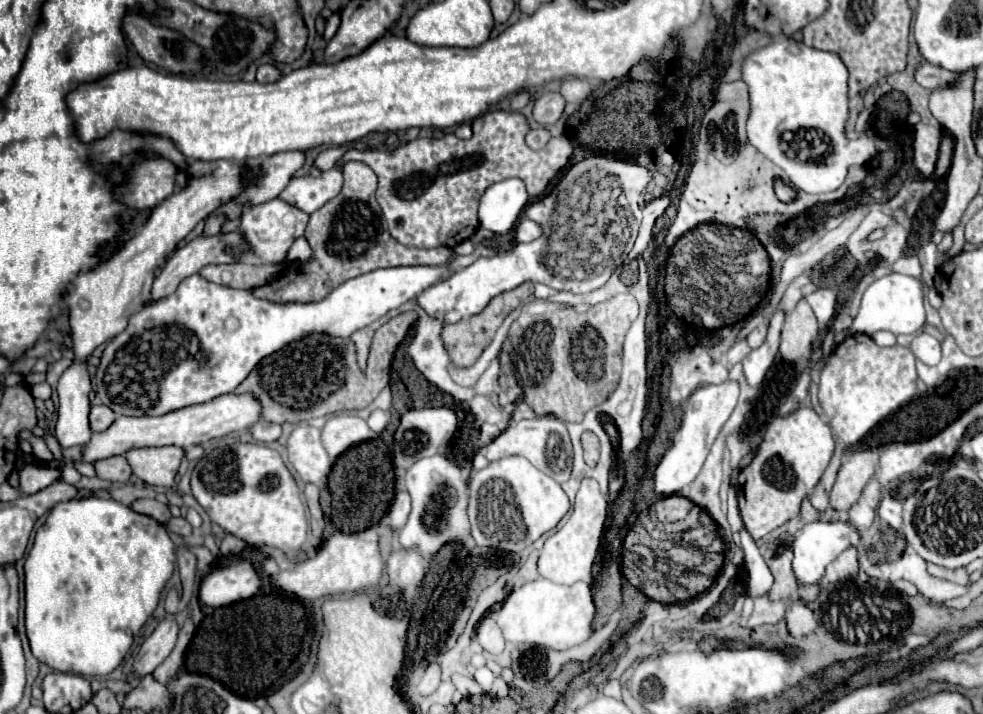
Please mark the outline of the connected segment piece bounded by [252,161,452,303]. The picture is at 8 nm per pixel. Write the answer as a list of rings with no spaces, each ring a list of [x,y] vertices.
[[[348,161],[342,169],[344,185],[342,191],[330,199],[324,207],[310,215],[304,237],[308,239],[314,259],[304,265],[290,265],[286,275],[278,277],[274,283],[252,289],[258,299],[268,299],[272,303],[312,303],[328,297],[340,283],[354,279],[358,275],[370,273],[382,267],[416,267],[416,265],[440,265],[452,257],[452,249],[418,249],[398,243],[386,227],[382,209],[376,201],[376,173],[358,161]]]

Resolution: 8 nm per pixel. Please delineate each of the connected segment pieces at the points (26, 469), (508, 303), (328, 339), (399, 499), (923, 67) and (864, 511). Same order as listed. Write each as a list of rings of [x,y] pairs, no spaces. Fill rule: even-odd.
[[[26,463],[22,469],[18,469],[18,491],[22,495],[34,495],[40,489],[52,485],[60,479],[60,469],[44,467],[36,463]]]
[[[522,283],[520,287],[512,289],[512,291],[506,291],[504,295],[496,295],[496,299],[492,299],[492,303],[488,303],[488,307],[480,313],[480,315],[472,315],[472,319],[462,319],[460,323],[448,323],[444,325],[440,337],[444,341],[444,347],[450,355],[450,361],[456,365],[456,367],[470,367],[476,363],[476,359],[482,355],[484,347],[492,341],[496,329],[502,325],[504,317],[514,311],[520,303],[524,303],[526,299],[530,299],[534,293],[534,283]]]
[[[404,311],[392,317],[374,333],[366,371],[358,367],[352,341],[324,333],[306,335],[304,339],[298,339],[296,343],[290,343],[288,347],[264,357],[234,393],[256,395],[258,403],[262,405],[262,417],[272,423],[298,423],[314,417],[324,417],[334,411],[364,409],[388,385],[392,355],[402,343],[410,325],[412,311]]]
[[[406,491],[404,493],[396,493],[396,499],[392,503],[392,509],[388,511],[390,527],[392,529],[404,527],[404,523],[408,519],[408,513],[410,513],[410,495]]]
[[[922,59],[914,71],[914,79],[916,79],[916,83],[920,83],[926,89],[936,89],[944,83],[954,81],[956,75],[952,71],[944,71],[942,67],[936,67],[936,65],[928,63],[926,59]]]
[[[872,479],[868,487],[862,491],[860,499],[848,511],[848,521],[852,523],[852,527],[868,529],[876,517],[878,505],[880,505],[880,489],[876,479]]]

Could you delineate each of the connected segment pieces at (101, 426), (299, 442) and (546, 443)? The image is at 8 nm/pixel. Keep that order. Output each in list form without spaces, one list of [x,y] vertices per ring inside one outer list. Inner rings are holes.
[[[94,405],[90,409],[90,427],[92,427],[92,431],[108,429],[114,423],[114,419],[116,419],[114,411],[106,405]]]
[[[310,425],[296,427],[288,437],[286,451],[288,461],[304,481],[316,483],[320,489],[326,487],[332,461],[320,441],[320,429]]]
[[[519,402],[509,420],[508,429],[502,431],[490,445],[484,447],[486,459],[496,461],[510,455],[522,455],[526,457],[536,469],[544,471],[546,475],[552,475],[556,481],[568,481],[572,471],[572,443],[568,437],[568,431],[562,421],[550,419],[550,417],[536,416],[528,413],[531,410],[526,403]]]

